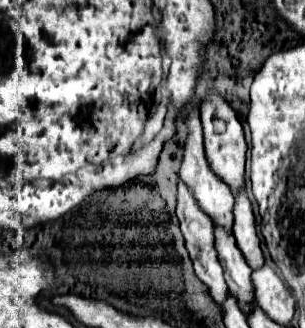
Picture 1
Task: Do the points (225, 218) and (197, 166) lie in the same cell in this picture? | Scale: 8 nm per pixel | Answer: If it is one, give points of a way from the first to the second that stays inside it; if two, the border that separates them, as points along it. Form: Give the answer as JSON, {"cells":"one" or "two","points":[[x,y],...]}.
{"cells":"one","points":[[223,219],[214,186]]}

